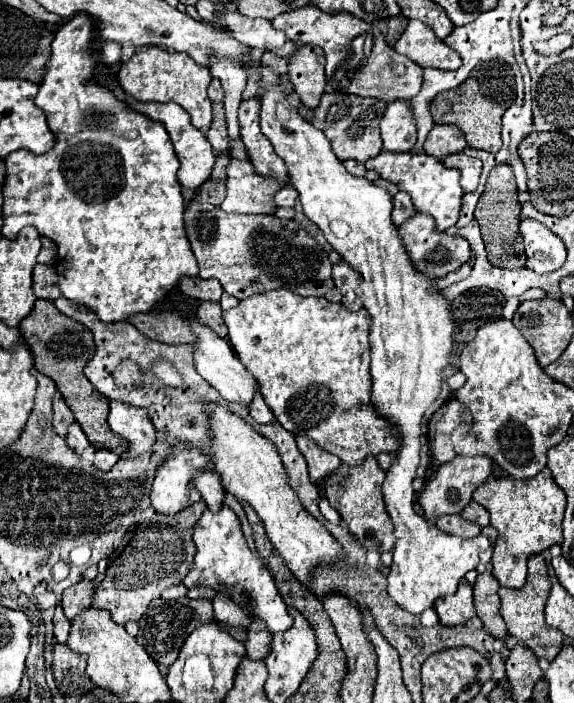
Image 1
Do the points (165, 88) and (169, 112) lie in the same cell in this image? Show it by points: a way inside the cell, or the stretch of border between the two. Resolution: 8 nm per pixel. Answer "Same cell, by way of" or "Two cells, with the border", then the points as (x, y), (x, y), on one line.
Two cells, with the border (125, 94), (131, 95), (139, 102), (176, 102), (189, 114), (191, 124), (201, 130), (201, 132), (206, 133)

